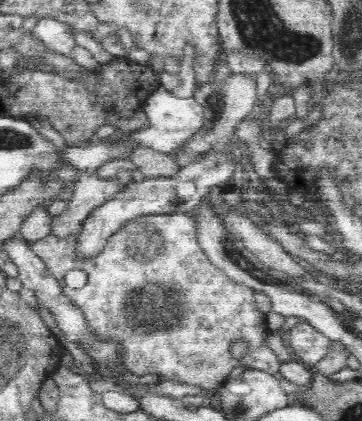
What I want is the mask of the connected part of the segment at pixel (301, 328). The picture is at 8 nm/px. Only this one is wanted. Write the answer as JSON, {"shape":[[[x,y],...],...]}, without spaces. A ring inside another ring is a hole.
{"shape":[[[300,319],[290,333],[290,348],[296,360],[313,366],[334,348],[334,341],[318,332],[306,319]]]}

